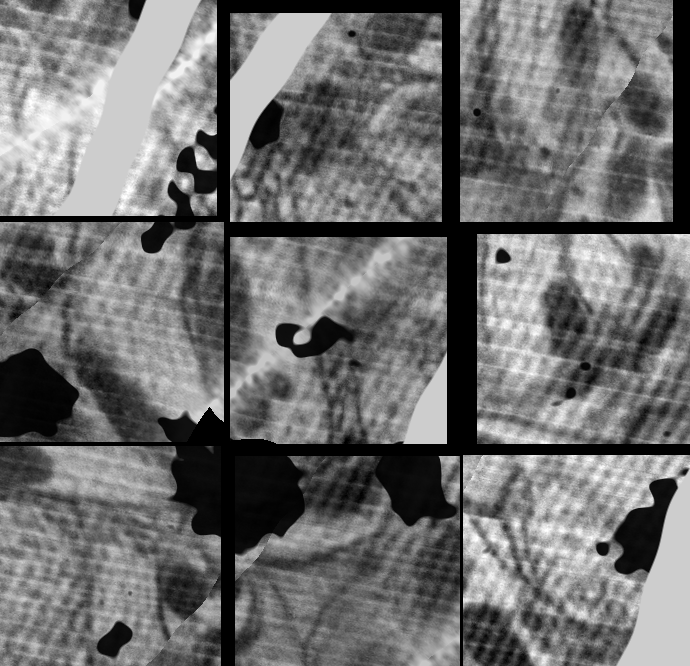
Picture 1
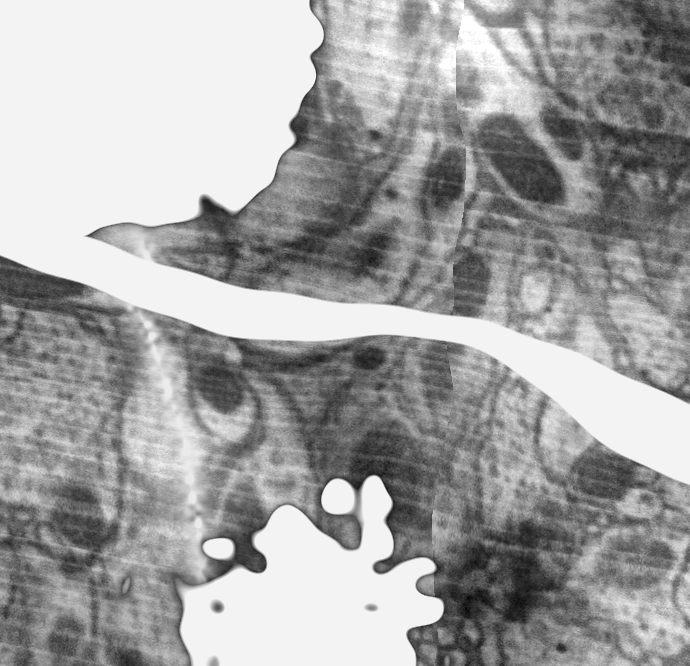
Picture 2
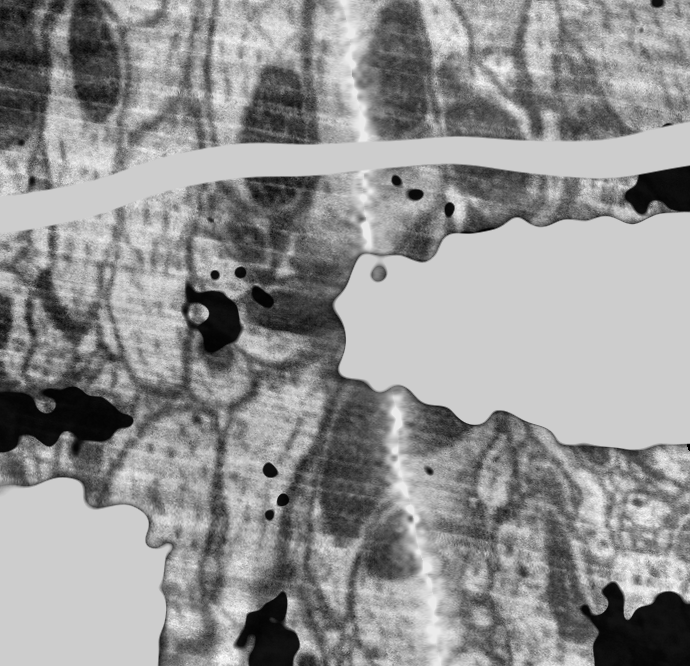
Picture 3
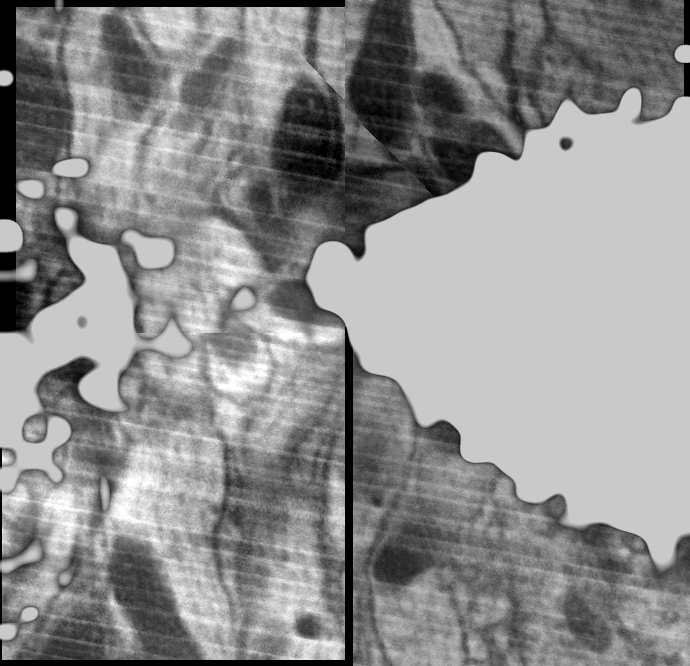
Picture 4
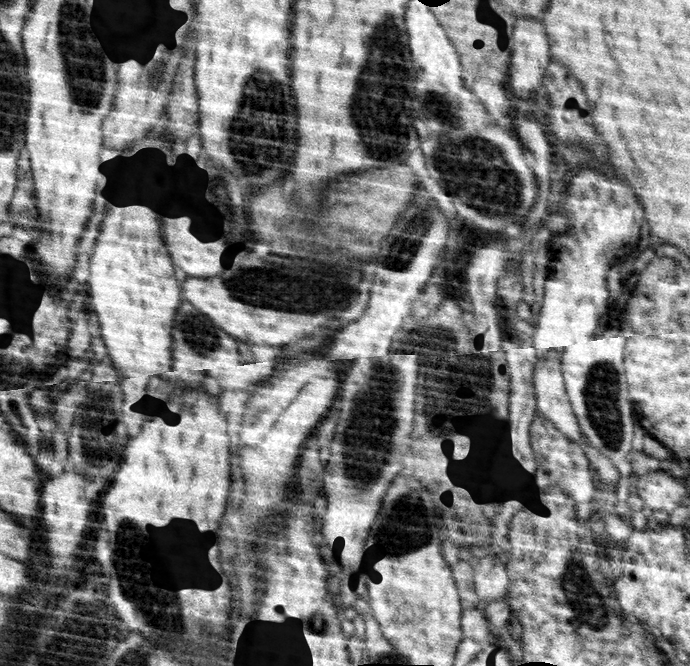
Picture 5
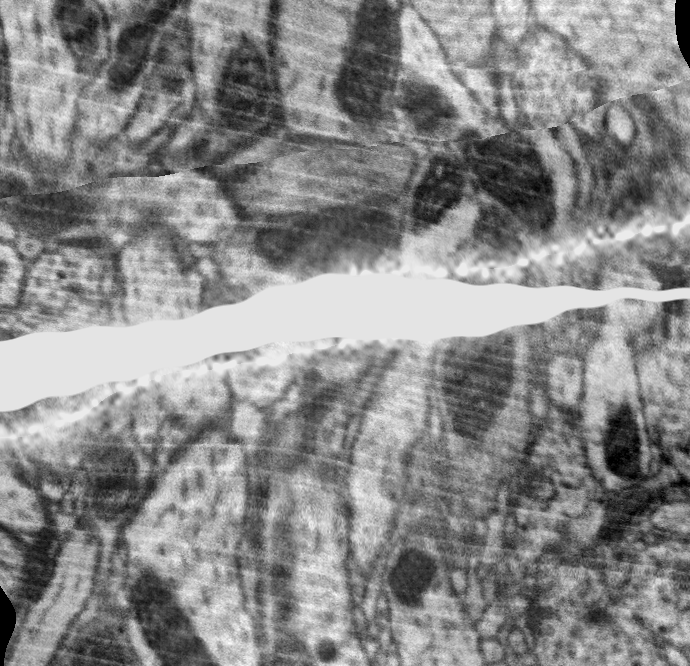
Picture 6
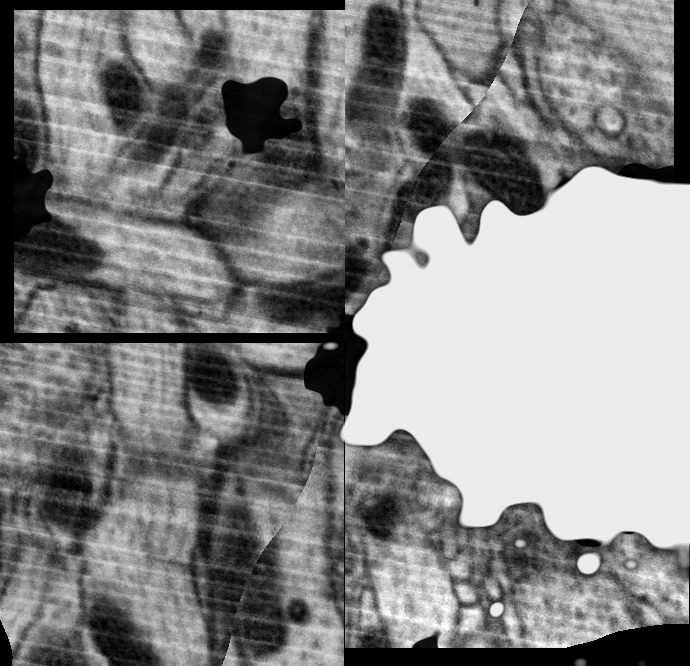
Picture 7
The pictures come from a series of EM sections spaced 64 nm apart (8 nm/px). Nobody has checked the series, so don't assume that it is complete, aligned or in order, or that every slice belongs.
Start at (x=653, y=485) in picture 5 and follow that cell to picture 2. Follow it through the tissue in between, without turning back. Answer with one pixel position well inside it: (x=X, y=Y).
(x=641, y=503)

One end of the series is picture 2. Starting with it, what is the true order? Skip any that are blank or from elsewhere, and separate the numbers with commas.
2, 1, 7, 6, 4, 5, 3

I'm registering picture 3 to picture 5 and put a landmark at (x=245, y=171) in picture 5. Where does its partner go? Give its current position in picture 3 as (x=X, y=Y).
(x=264, y=195)

